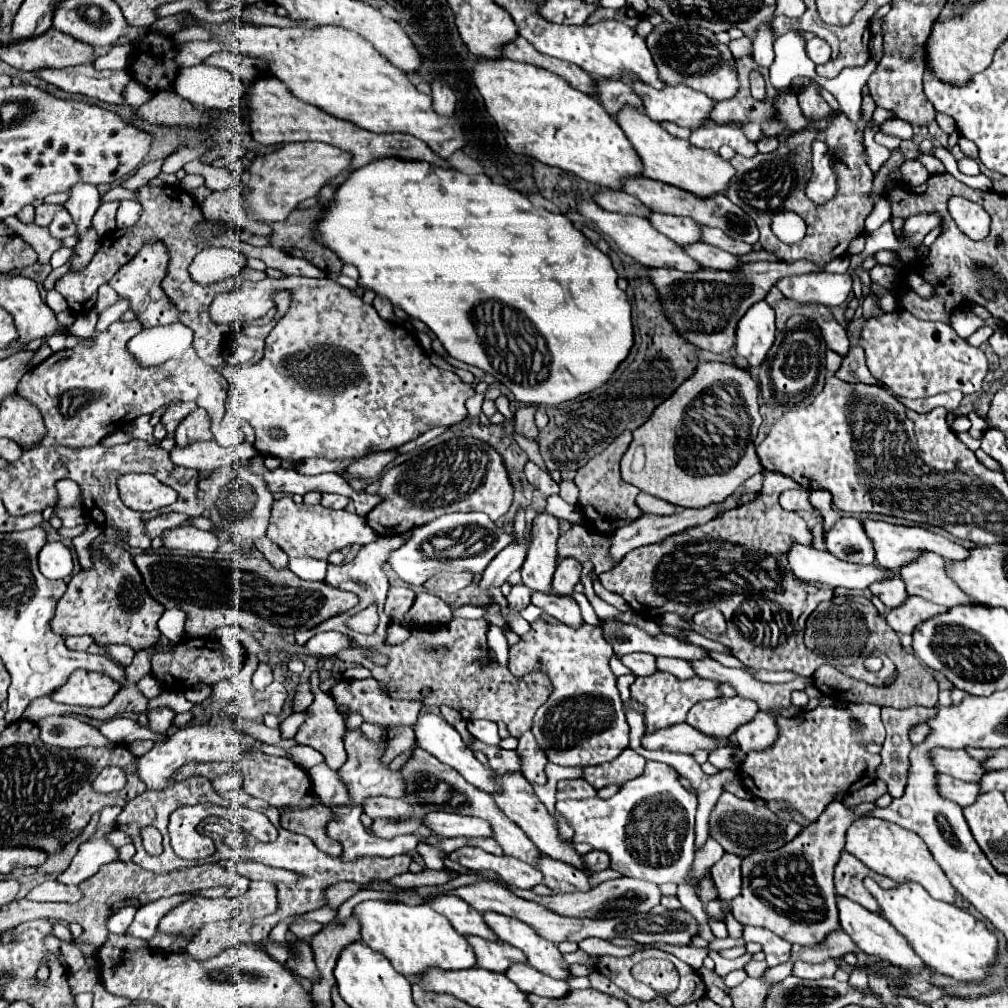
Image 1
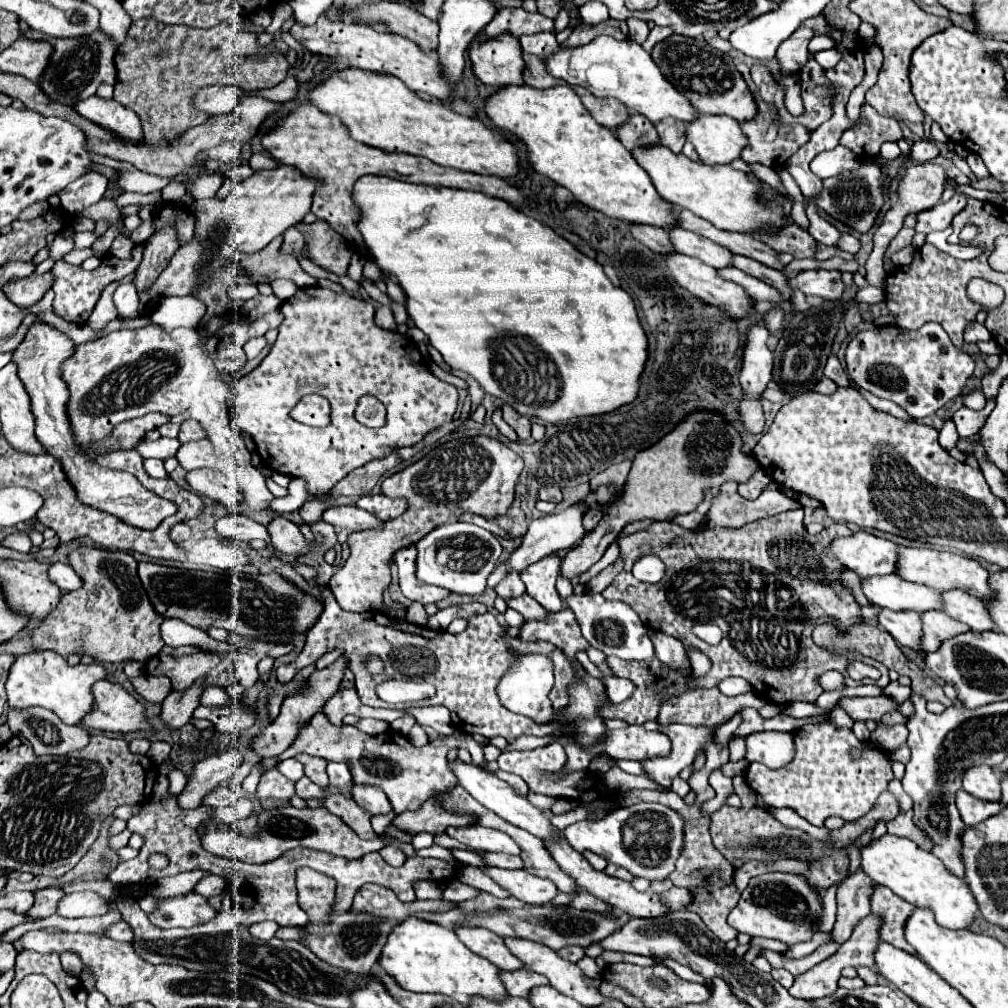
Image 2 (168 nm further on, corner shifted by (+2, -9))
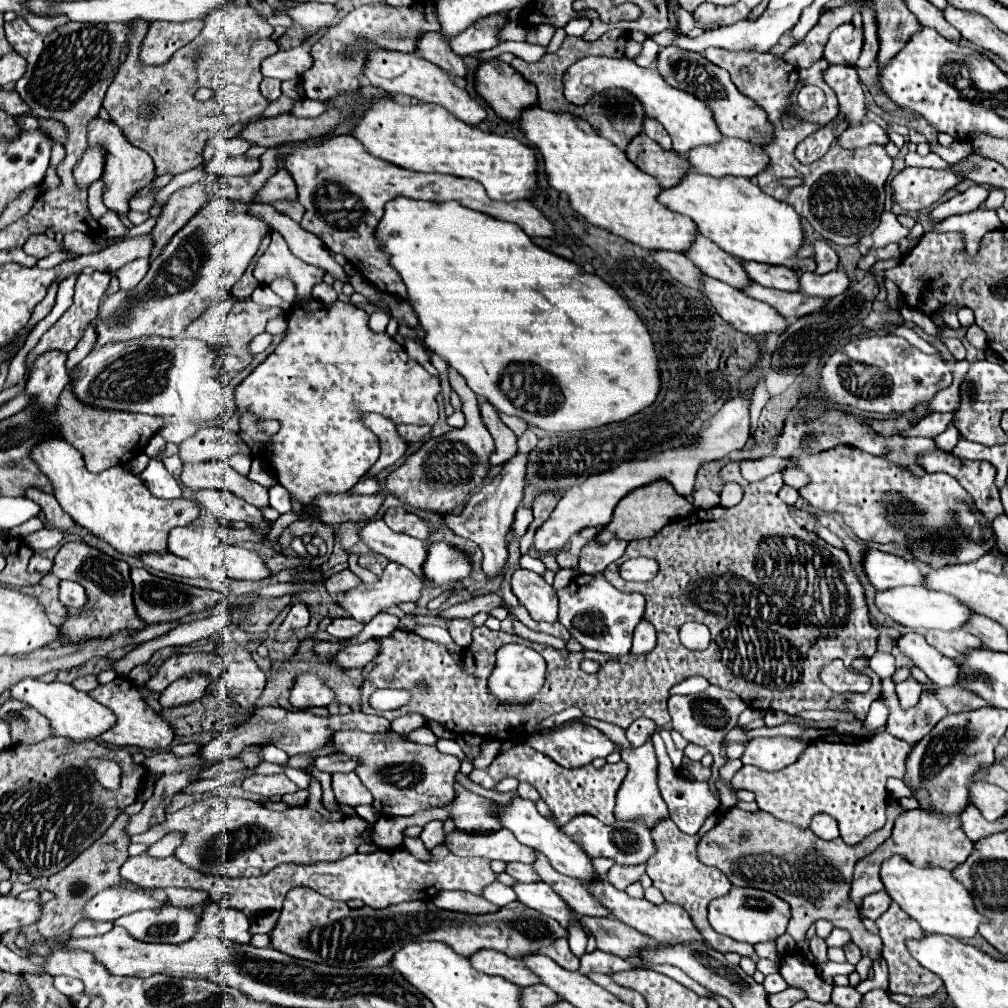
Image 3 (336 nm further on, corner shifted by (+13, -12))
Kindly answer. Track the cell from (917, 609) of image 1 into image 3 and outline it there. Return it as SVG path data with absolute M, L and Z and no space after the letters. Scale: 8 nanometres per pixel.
M927 630L925 638L931 646L935 646L941 654L945 654L947 658L961 662L965 658L967 650L973 648L981 648L981 640L973 634L969 634L967 630L955 630L955 632L943 632L943 630Z

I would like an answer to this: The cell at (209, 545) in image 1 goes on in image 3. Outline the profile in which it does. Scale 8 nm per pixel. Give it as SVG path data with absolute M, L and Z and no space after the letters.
M227 546L223 572L229 580L263 580L271 576L269 566L259 558L259 554L255 556L255 552L239 546Z

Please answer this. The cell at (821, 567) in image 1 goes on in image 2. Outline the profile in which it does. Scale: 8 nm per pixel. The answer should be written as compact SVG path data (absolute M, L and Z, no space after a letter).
M884 575L884 577L866 577L860 581L866 599L874 605L898 611L928 611L940 609L940 593L936 589L908 583L898 575Z

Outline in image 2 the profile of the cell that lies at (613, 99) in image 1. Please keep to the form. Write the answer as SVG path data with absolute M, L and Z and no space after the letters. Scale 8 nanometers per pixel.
M640 113L630 115L624 125L620 125L620 127L614 129L614 133L618 135L618 139L622 141L622 145L628 151L632 151L638 145L658 143L656 127L650 121L646 121L646 117L640 117Z

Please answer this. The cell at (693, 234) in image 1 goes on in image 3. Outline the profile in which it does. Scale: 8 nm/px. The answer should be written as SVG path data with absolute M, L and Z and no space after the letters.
M697 236L697 242L691 246L687 258L693 260L693 264L699 266L705 276L721 280L737 290L743 290L751 284L751 278L747 276L741 262L727 252L721 252L721 248L717 248L717 244L705 236Z

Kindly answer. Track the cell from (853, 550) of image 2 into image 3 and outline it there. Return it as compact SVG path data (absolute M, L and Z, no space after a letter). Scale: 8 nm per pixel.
M869 550L865 554L863 568L877 590L897 588L897 586L923 586L925 572L929 572L925 564L909 562L879 550Z

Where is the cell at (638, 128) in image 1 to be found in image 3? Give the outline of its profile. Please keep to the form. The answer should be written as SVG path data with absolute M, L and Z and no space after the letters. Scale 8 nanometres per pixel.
M689 172L681 184L663 190L659 202L673 212L689 216L705 238L739 260L785 266L795 272L814 272L816 269L813 258L797 256L797 250L805 240L801 216L789 204L765 194L747 178L713 178Z

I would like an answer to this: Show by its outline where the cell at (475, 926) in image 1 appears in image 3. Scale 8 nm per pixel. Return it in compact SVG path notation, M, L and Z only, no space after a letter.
M479 950L469 958L469 962L479 972L485 972L489 976L501 976L501 978L505 978L505 980L509 980L521 988L527 988L527 986L541 982L525 966L525 962L521 958L509 958L501 952L495 952L495 950Z

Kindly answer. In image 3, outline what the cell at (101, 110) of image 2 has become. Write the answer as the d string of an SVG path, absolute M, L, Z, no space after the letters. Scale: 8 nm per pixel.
M97 118L93 120L93 124L89 124L89 144L105 144L105 170L103 170L103 178L105 178L105 206L113 212L117 212L119 216L127 216L129 212L129 200L143 190L153 178L155 178L155 168L153 168L153 160L149 160L149 154L131 146L127 142L127 138L123 136L121 128L117 128L117 124L107 124L105 120Z

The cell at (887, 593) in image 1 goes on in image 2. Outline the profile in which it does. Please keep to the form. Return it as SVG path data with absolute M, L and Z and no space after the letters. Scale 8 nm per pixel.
M878 609L878 623L902 645L918 649L922 635L920 615L918 613L900 613L892 609Z

